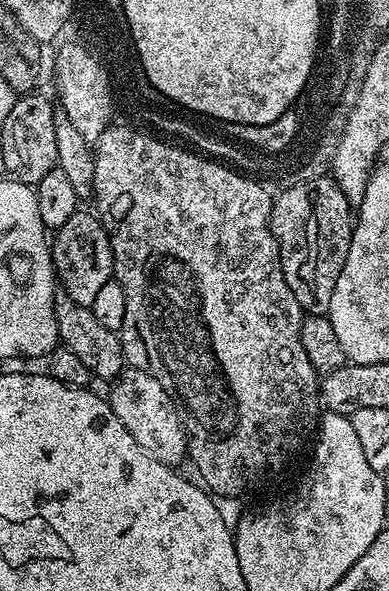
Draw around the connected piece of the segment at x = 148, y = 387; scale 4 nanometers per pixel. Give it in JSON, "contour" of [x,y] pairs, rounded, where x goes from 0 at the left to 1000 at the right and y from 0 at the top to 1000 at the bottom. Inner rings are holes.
{"contour":[[[332,621],[293,640],[283,657],[288,658],[275,668],[275,682],[296,695],[316,723],[326,724],[337,739],[380,765],[383,772],[427,783],[478,778],[483,746],[468,729],[455,694],[416,651],[393,636],[373,626]]]}

